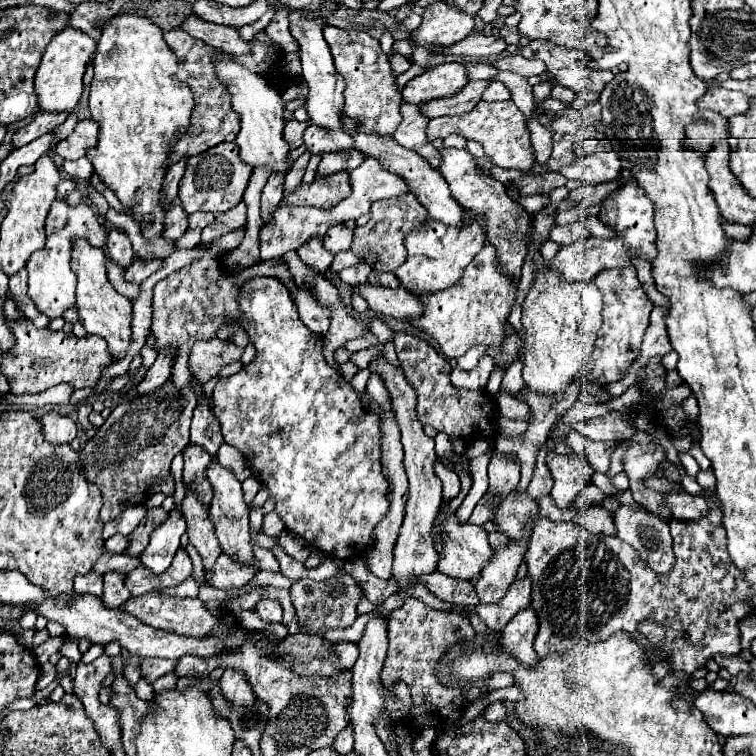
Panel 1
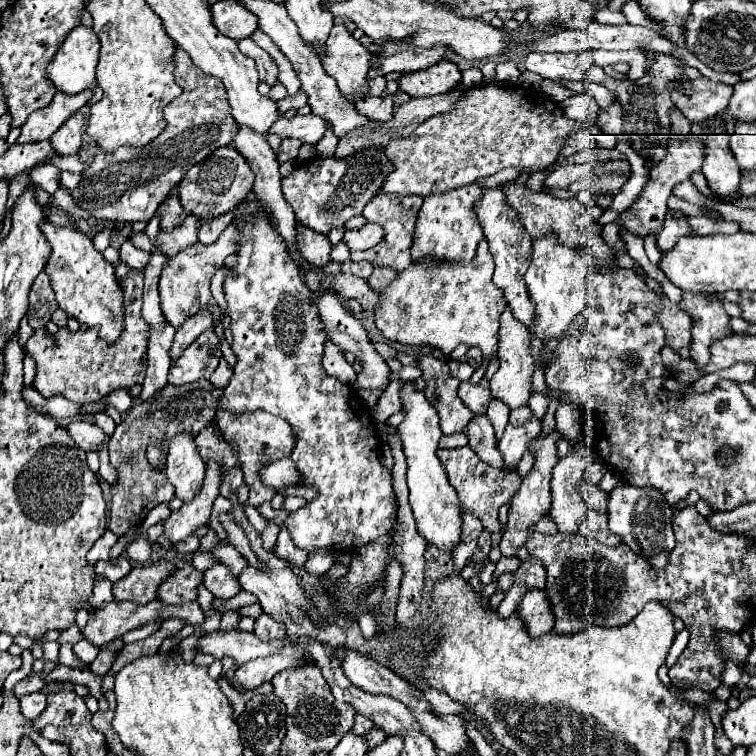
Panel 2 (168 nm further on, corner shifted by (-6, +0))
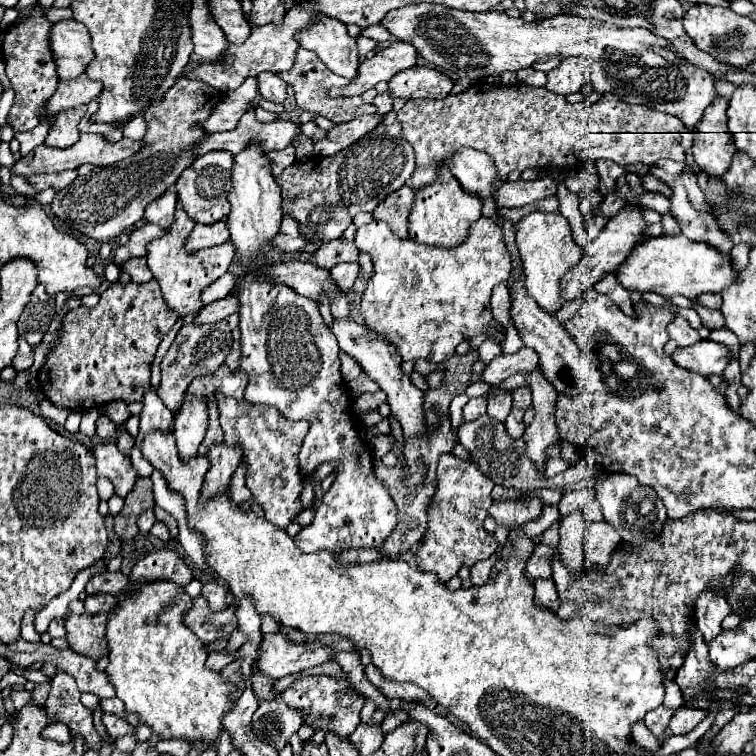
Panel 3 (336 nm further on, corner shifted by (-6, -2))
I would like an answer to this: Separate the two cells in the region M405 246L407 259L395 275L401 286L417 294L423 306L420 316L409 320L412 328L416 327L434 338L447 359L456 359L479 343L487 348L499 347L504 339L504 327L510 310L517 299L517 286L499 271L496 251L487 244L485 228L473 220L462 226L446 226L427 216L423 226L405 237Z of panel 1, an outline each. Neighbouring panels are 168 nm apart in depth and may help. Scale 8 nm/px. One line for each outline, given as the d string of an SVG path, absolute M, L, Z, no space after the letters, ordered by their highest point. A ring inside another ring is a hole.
M429 216L425 224L405 237L407 259L395 272L401 286L414 294L435 293L450 287L462 277L466 267L487 244L485 228L469 220L462 226L446 226Z
M484 244L484 247L477 253L476 257L470 262L469 267L466 267L464 273L456 283L450 287L443 288L442 291L435 293L417 294L417 298L422 303L423 310L419 317L409 320L409 323L416 329L424 331L426 335L434 338L441 350L441 353L447 359L456 359L464 355L471 347L481 343L487 348L499 347L504 339L504 327L508 320L510 310L514 302L516 302L517 286L511 283L510 278L505 277L499 271L498 260L496 259L496 251L493 246Z

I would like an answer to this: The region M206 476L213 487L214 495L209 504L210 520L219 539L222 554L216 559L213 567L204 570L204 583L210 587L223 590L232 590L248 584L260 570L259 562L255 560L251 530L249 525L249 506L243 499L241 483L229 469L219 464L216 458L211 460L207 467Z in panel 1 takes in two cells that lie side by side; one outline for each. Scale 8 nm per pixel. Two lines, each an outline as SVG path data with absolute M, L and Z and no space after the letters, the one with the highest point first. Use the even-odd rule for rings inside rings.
M216 458L211 460L207 467L206 476L213 487L214 495L209 504L210 520L215 528L215 534L219 539L219 547L222 553L229 555L229 558L242 565L251 565L255 561L253 543L251 542L251 530L249 525L249 506L243 499L241 483L229 469L219 464Z
M222 553L216 559L213 567L204 570L204 583L210 587L223 590L232 590L248 584L260 570L259 562L254 561L251 565L242 565Z

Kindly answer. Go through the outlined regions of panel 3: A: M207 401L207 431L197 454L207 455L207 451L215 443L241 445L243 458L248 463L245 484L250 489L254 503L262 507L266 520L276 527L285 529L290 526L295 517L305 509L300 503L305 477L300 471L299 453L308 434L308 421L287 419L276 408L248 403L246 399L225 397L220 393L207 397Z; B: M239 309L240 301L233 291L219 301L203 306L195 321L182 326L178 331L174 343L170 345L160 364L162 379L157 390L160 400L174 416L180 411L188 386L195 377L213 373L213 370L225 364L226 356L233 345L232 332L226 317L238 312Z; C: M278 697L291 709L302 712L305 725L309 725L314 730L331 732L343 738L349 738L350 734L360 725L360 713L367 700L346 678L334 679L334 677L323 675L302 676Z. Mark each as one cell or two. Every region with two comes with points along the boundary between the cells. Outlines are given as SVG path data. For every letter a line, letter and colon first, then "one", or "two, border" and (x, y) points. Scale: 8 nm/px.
A: two, border (215, 396), (218, 420), (223, 433), (223, 442)
B: two, border (225, 319), (222, 318), (216, 322), (203, 324), (193, 323)
C: one

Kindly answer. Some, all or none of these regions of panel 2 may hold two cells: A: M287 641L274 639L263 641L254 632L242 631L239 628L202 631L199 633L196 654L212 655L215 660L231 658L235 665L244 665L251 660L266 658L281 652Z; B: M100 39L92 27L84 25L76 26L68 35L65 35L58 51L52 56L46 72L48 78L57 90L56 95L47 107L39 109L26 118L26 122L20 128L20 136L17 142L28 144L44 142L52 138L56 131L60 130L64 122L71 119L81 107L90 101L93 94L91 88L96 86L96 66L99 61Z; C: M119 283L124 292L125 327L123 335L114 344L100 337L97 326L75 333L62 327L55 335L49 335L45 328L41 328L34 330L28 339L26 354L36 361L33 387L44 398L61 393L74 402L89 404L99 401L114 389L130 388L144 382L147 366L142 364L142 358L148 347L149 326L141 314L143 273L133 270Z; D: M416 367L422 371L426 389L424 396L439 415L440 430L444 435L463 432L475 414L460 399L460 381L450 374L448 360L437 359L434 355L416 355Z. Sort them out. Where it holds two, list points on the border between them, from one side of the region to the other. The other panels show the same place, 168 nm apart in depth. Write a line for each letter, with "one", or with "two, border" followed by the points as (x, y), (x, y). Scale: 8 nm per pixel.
A: one
B: two, border (90, 89), (86, 88), (75, 94), (65, 94), (60, 90), (57, 91)
C: one
D: one

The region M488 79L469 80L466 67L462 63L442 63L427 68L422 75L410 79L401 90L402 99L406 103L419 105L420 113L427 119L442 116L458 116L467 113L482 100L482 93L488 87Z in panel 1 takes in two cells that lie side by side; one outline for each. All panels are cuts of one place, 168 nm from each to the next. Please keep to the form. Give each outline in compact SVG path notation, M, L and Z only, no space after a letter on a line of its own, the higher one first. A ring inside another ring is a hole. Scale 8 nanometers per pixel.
M462 63L431 66L404 85L401 90L402 99L406 103L420 106L431 99L446 98L458 93L468 80L466 67Z
M488 79L468 80L462 90L454 93L454 95L421 103L419 106L420 113L429 120L436 117L458 116L467 113L478 104L479 100L482 100L482 93L488 85Z

